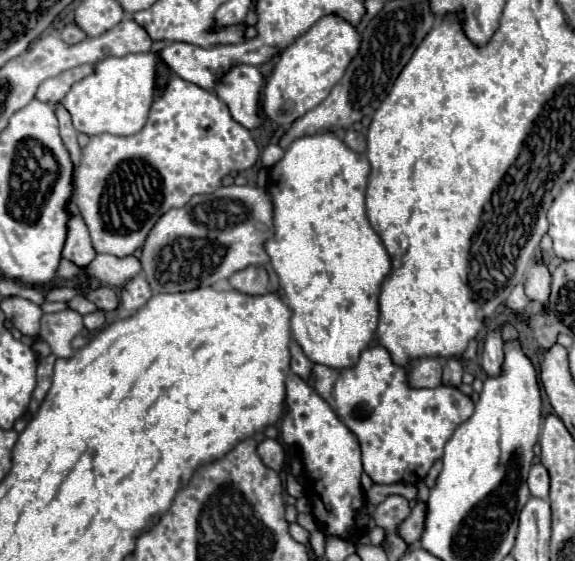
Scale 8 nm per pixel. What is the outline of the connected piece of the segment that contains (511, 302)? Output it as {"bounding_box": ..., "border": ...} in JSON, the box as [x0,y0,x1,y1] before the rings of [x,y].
{"bounding_box":[507,283,529,315],"border":[[[519,283],[519,285],[511,291],[511,295],[507,297],[507,307],[511,307],[517,315],[521,315],[521,313],[525,311],[527,303],[529,303],[529,299],[527,299],[527,295],[525,295],[525,291],[523,291],[523,283]]]}

